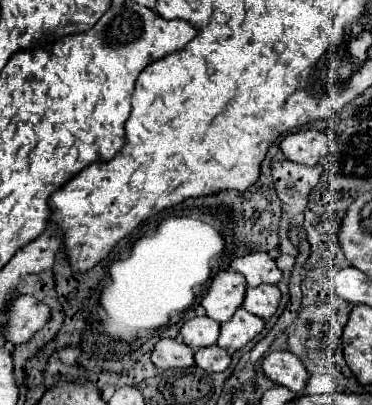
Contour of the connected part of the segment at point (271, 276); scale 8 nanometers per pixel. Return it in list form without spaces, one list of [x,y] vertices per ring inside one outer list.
[[[251,252],[239,256],[231,262],[231,268],[245,276],[249,286],[259,284],[277,284],[281,280],[281,270],[267,252]]]

